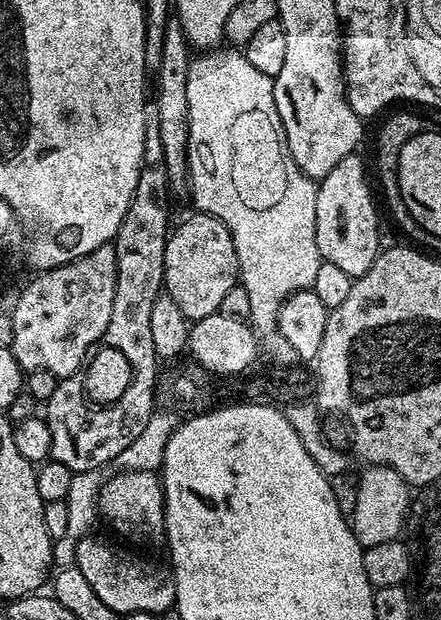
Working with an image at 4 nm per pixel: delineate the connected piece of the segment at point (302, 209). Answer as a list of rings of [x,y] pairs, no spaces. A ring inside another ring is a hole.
[[[213,48],[199,56],[193,57],[190,64],[190,72],[186,76],[188,85],[188,194],[195,209],[201,214],[210,214],[217,218],[234,238],[234,248],[238,252],[238,264],[240,265],[239,285],[246,288],[250,296],[250,325],[256,332],[257,339],[268,342],[277,341],[278,311],[280,305],[294,292],[299,290],[311,290],[318,265],[316,253],[316,187],[317,183],[308,179],[305,174],[294,164],[294,160],[288,155],[288,146],[284,142],[284,129],[282,120],[278,116],[278,108],[274,104],[274,80],[266,76],[266,72],[258,72],[258,68],[250,65],[250,60],[236,48]]]

